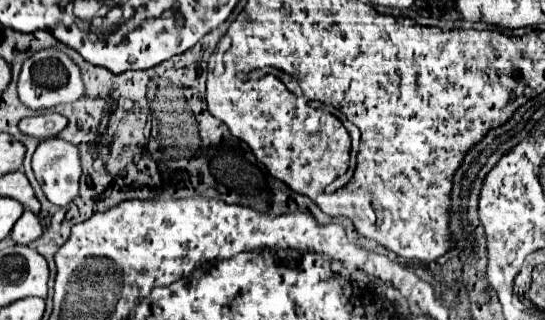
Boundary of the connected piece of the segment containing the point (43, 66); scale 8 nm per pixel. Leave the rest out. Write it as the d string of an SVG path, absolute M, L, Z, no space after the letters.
M41 49L23 63L17 89L19 89L19 99L29 109L49 109L59 103L77 101L83 95L85 85L81 81L81 71L79 71L77 63L69 55L65 55L57 49Z

